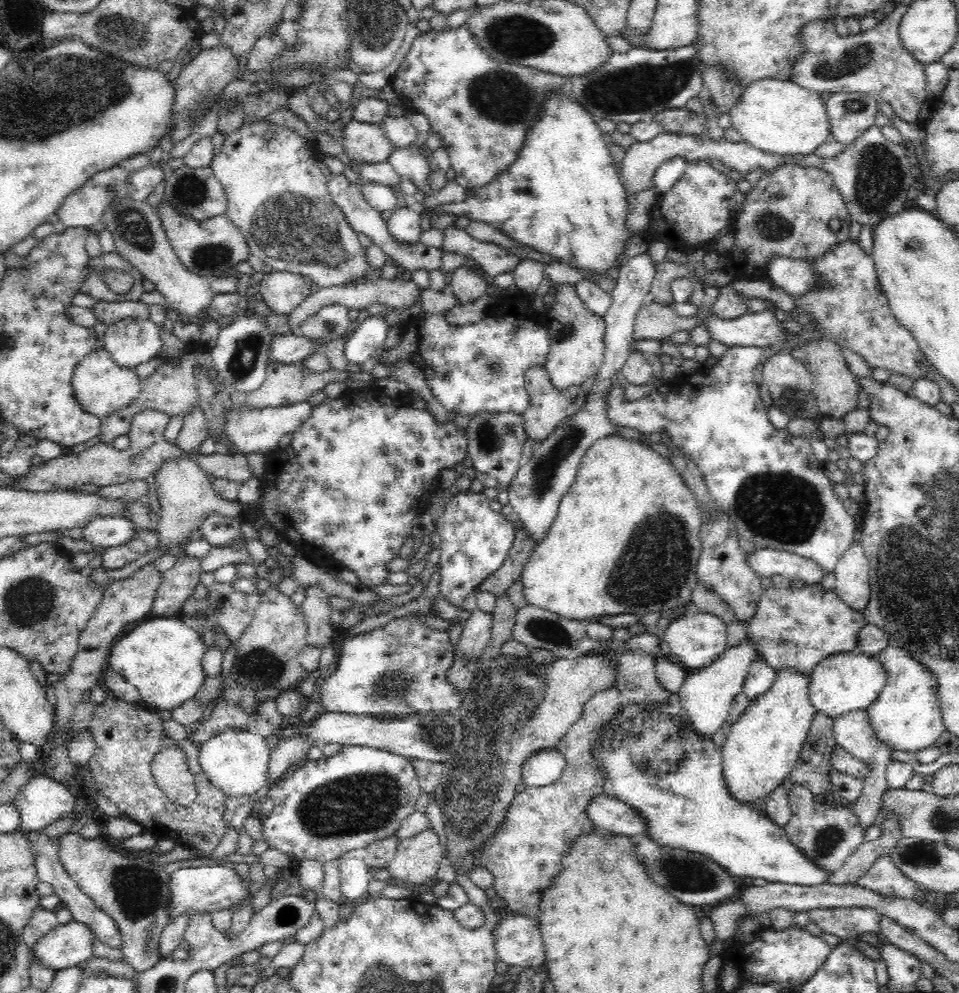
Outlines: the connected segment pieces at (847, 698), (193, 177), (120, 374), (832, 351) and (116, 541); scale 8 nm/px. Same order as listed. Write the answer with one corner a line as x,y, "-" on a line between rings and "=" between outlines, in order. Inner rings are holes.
860,650
828,656
809,674
809,699
818,713
835,719
852,711
867,709
886,684
886,671
878,658
864,655
=
186,163
176,170
168,170
167,177
164,182
162,182
161,195
166,203
170,203
180,216
190,217
196,220
204,220
212,218
213,216
224,215
227,207
226,193
224,193
224,187
222,183
216,179
214,172
210,167
203,168
189,168
=
105,347
95,349
80,361
72,376
72,388
80,408
101,420
126,408
141,392
141,380
136,371
135,368
120,368
=
818,339
796,345
789,352
796,360
802,361
813,379
813,395
817,397
817,409
822,417
843,419
848,412
858,408
858,396
862,389
851,373
841,346
833,340
=
96,516
82,527
82,536
94,548
103,550
125,543
135,530
136,527
127,518

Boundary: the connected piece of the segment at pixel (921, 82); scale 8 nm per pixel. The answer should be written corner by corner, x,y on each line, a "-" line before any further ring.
898,5
889,15
885,15
885,18
880,20
872,30
862,31
860,34
848,34
848,36
840,36
836,33
836,24
833,19
816,19
814,22
806,24
800,30
800,41
804,41
803,53
795,60
789,78
802,88
818,93
861,92
872,95
878,103
888,102
898,118
909,123
918,123
918,113
926,100
925,63
916,60
916,57
904,50
902,41
900,41
900,22
906,11
906,5

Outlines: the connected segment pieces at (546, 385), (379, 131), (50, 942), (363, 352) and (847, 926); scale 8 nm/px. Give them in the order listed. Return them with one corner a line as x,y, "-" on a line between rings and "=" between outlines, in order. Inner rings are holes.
537,365
530,368
525,376
529,408
522,415
524,429
528,439
533,440
534,443
542,443
556,429
560,421
572,417
576,415
576,412
582,410
582,406
585,404
586,392
583,387
570,387
564,391
554,388
546,373
545,366
=
351,120
343,126
343,139
339,142
350,163
374,164
387,161
392,149
390,139
379,124
366,124
=
71,921
60,925
33,945
35,958
56,970
81,965
92,957
94,934
86,925
=
370,316
363,321
357,322
345,342
344,352
349,364
361,366
367,360
370,360
372,356
375,356
378,353
378,347
384,343
388,327
388,323
382,317
=
866,907
816,908
810,915
811,921
823,932
853,942
866,932
878,934
883,918
876,910

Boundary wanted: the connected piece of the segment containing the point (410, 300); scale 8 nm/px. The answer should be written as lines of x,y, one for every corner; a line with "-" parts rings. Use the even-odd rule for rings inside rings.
399,276
395,279
389,280
380,277
373,281
354,281
353,283
346,283
343,285
317,288
311,293
298,308
290,312
290,318
288,318
288,327
290,327
290,333
298,332
298,328
301,322
304,322
305,318
308,318
311,314
318,312
321,308
330,304
344,304
348,309
358,309
359,311
370,306
370,304
383,304
384,306
390,306
391,308
408,308
416,302
420,297
422,288
418,288
418,285
414,281
404,281

